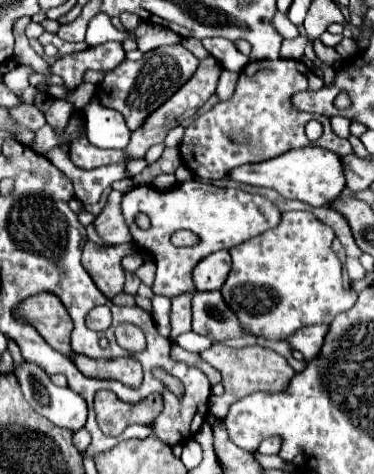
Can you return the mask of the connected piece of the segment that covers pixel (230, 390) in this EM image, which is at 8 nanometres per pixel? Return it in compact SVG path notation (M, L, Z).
M213 343L207 351L201 353L201 357L217 367L217 371L223 375L223 385L225 385L225 393L221 397L211 397L209 399L209 409L213 415L217 417L225 417L227 409L233 401L239 401L255 391L265 391L265 393L277 393L289 387L291 377L295 375L295 371L291 369L291 365L277 355L271 349L265 349L261 345L253 345L253 347L243 347L243 349L233 349L221 343Z

